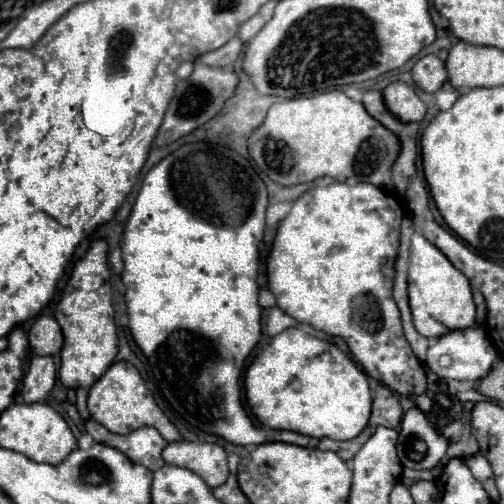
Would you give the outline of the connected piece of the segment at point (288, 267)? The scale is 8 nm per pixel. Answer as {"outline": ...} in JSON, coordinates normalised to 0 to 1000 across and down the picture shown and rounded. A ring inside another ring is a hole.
{"outline":[[[661,361],[641,373],[621,373],[593,389],[577,421],[558,437],[530,508],[530,556],[534,575],[550,591],[550,607],[565,623],[625,655],[681,671],[704,714],[736,750],[792,782],[831,786],[847,774],[843,730],[800,667],[792,611],[776,587],[800,425],[800,409],[784,385],[728,361],[704,369]]]}

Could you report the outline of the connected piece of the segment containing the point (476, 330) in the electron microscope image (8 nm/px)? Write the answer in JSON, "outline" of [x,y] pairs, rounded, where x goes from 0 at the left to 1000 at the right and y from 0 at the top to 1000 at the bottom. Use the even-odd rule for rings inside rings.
{"outline":[[[938,647],[938,651],[887,659],[883,667],[855,675],[843,722],[851,734],[859,734],[871,750],[883,754],[954,754],[958,746],[970,742],[982,710],[986,710],[986,694],[970,675],[966,659],[950,647]]]}

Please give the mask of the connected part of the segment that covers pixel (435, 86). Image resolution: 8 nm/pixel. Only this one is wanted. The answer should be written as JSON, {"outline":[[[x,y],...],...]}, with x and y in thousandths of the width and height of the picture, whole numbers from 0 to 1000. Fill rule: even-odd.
{"outline":[[[847,107],[835,119],[827,119],[815,147],[819,147],[823,167],[851,187],[863,187],[887,159],[883,127],[863,107]]]}

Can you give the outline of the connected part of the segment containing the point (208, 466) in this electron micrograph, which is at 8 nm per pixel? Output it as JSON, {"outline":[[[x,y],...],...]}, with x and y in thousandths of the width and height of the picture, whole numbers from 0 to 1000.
{"outline":[[[371,873],[339,877],[323,897],[323,913],[339,925],[359,925],[395,940],[415,968],[438,964],[454,944],[450,901],[435,881]]]}

